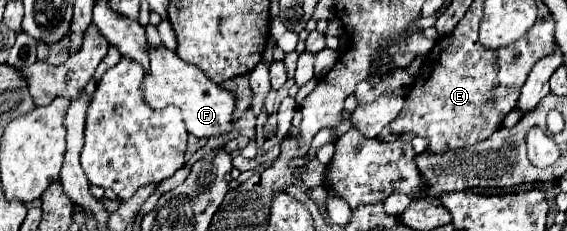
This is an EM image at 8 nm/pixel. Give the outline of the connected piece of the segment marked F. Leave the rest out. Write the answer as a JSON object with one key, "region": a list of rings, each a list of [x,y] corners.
{"region":[[[164,44],[158,48],[148,46],[148,56],[150,56],[150,70],[144,74],[142,96],[152,110],[160,110],[166,104],[178,106],[182,110],[186,130],[198,138],[220,136],[232,130],[234,96],[230,92],[226,92],[210,78],[206,78],[206,74],[200,72],[196,66],[180,60],[178,54],[174,50],[168,50]]]}

